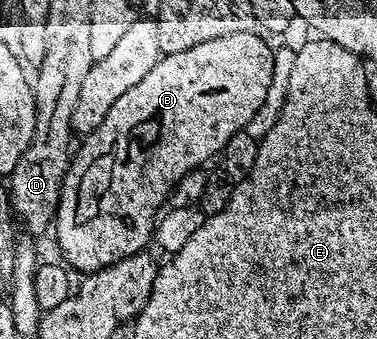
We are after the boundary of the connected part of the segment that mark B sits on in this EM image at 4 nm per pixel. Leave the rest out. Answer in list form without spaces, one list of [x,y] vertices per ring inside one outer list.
[[[249,30],[248,32],[232,32],[228,36],[220,36],[216,40],[204,40],[184,52],[175,54],[162,54],[158,63],[136,84],[133,88],[128,88],[112,108],[108,108],[108,116],[90,134],[81,139],[82,147],[73,151],[70,166],[66,170],[66,175],[60,188],[60,200],[58,201],[58,210],[54,213],[52,223],[52,234],[58,241],[58,250],[62,253],[61,261],[65,263],[71,271],[82,270],[83,275],[90,274],[100,268],[108,268],[108,264],[116,264],[116,260],[124,260],[133,254],[143,253],[147,249],[154,233],[156,219],[160,211],[167,205],[170,197],[170,190],[175,183],[188,172],[205,167],[209,158],[217,159],[221,155],[224,144],[232,140],[236,132],[246,129],[248,120],[256,116],[256,111],[260,109],[260,104],[264,104],[264,96],[268,93],[269,86],[272,85],[272,68],[274,64],[274,50],[264,39],[258,35],[258,32]]]

